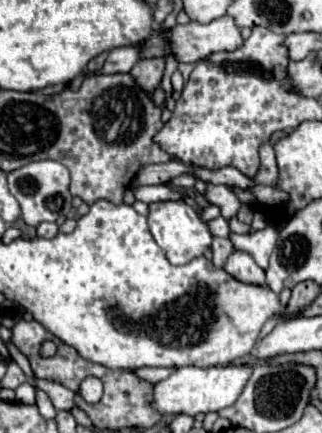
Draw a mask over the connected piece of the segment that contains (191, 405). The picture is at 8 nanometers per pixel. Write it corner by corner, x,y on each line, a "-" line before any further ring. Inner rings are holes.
216,365
216,367
208,367
208,369
200,369
200,367
180,367
174,369
174,373
164,379
158,381
154,385
154,393
152,393
152,407
160,413
160,415
198,415
198,413
210,413
210,411
220,411
224,407
234,405
234,401
238,399
238,395
242,393
244,385
248,383
252,375
252,367
242,365

